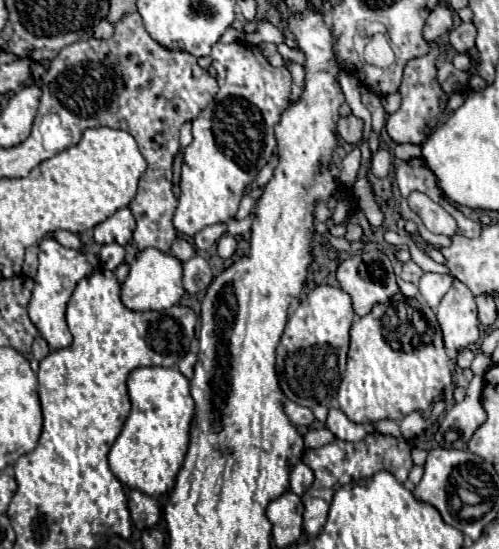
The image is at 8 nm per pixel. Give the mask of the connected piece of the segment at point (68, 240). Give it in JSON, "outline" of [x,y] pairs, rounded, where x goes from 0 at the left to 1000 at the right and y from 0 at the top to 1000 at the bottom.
{"outline":[[[110,419],[102,430],[122,430],[122,444],[130,452],[146,452],[146,455],[158,455],[162,452],[162,441],[158,441],[158,430],[154,426],[142,426],[134,419]]]}

